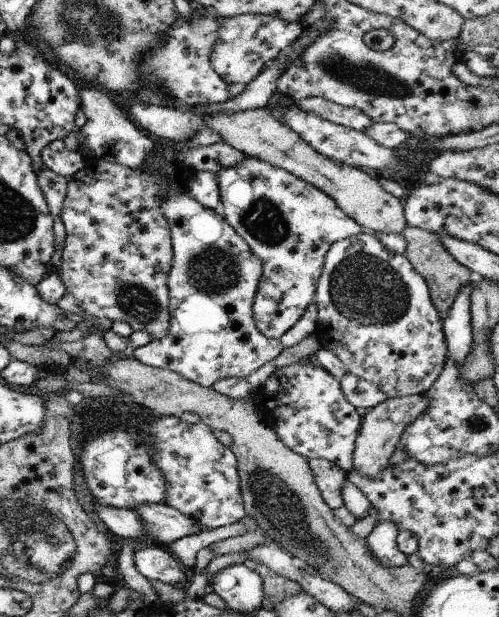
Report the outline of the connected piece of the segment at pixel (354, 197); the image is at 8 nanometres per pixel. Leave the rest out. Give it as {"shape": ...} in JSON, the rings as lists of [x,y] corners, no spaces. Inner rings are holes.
{"shape":[[[268,107],[239,112],[216,112],[210,116],[206,112],[204,120],[206,120],[206,128],[217,132],[222,142],[228,146],[232,146],[245,156],[255,157],[273,166],[284,168],[290,174],[328,194],[343,212],[346,212],[356,224],[362,226],[364,232],[402,234],[406,228],[402,202],[382,188],[379,179],[372,178],[359,168],[319,154]]]}

